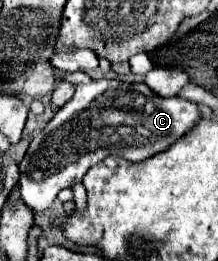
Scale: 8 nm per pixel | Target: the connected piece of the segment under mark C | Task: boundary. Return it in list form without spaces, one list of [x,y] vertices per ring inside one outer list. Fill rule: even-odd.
[[[98,78],[90,84],[76,86],[70,102],[66,102],[46,128],[30,142],[20,162],[20,194],[24,204],[34,212],[52,206],[62,188],[82,182],[84,174],[106,156],[120,156],[130,162],[146,160],[168,150],[176,140],[188,134],[202,112],[196,102],[186,98],[160,98],[146,84],[130,84],[120,80]]]

